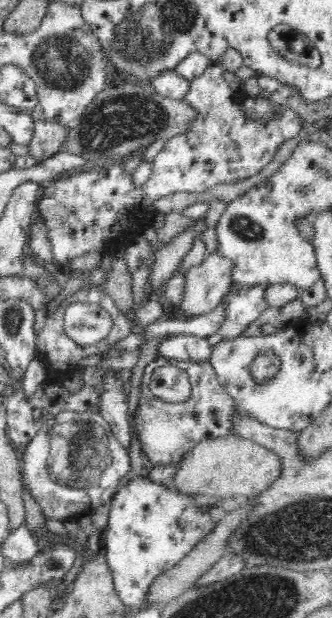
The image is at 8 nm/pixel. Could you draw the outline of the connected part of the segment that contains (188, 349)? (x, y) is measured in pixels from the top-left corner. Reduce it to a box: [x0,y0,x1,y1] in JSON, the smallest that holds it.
[153,335,211,362]

